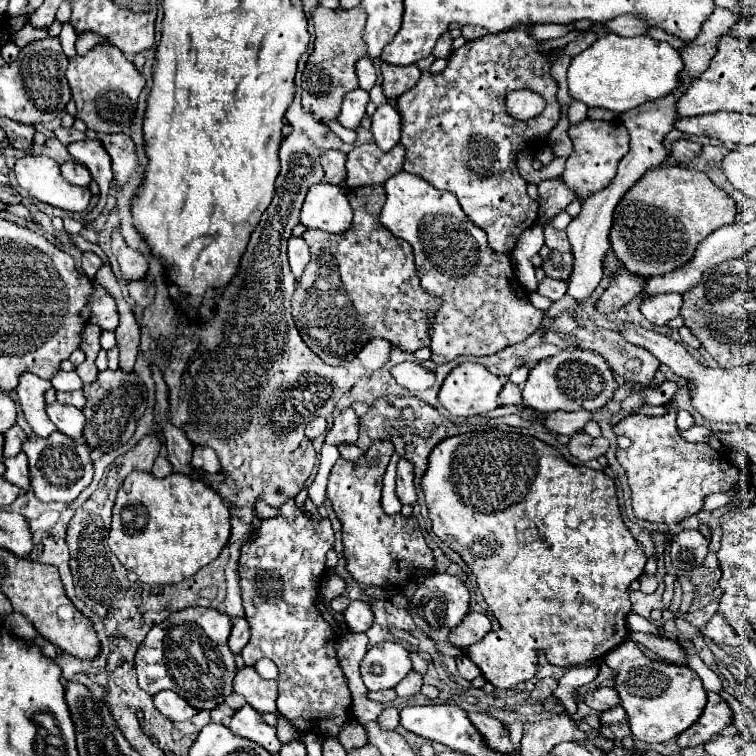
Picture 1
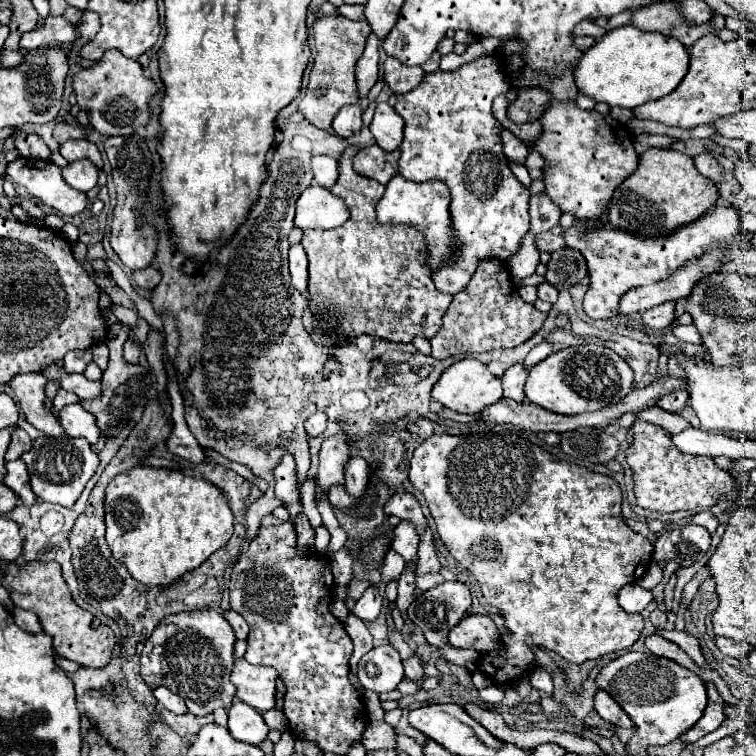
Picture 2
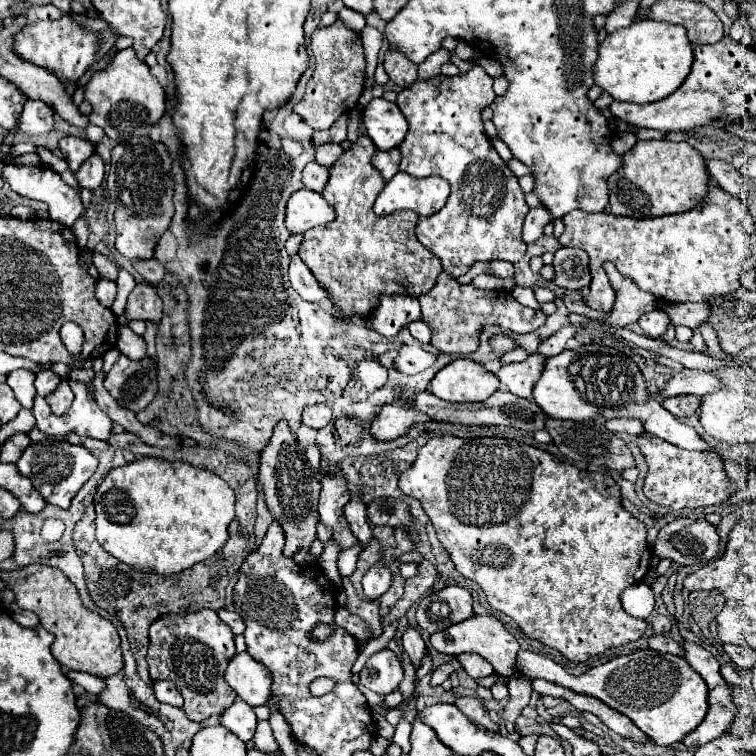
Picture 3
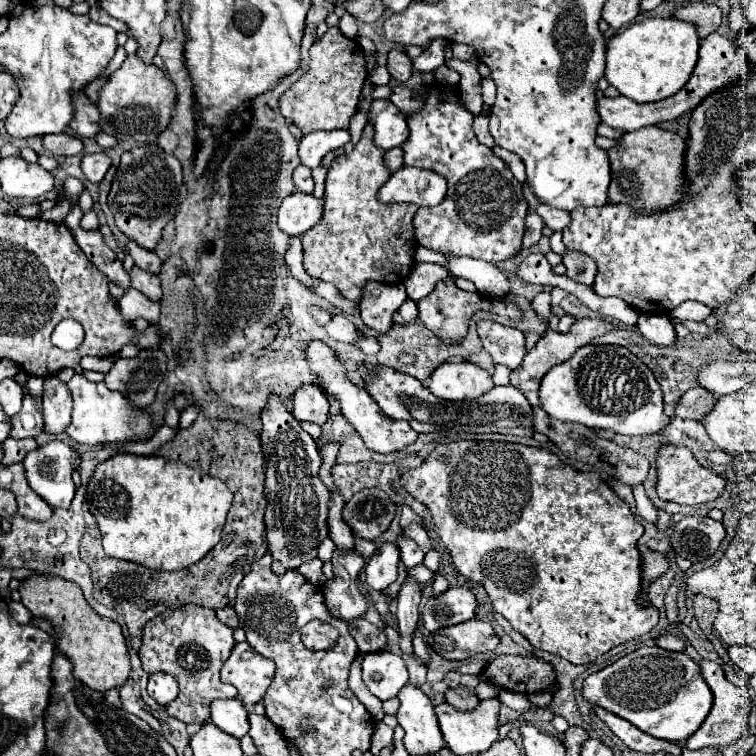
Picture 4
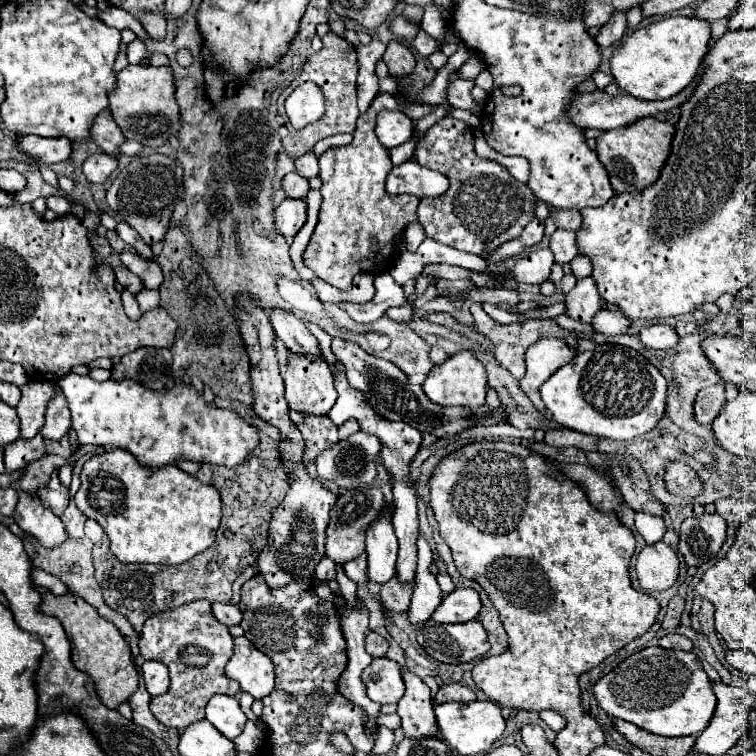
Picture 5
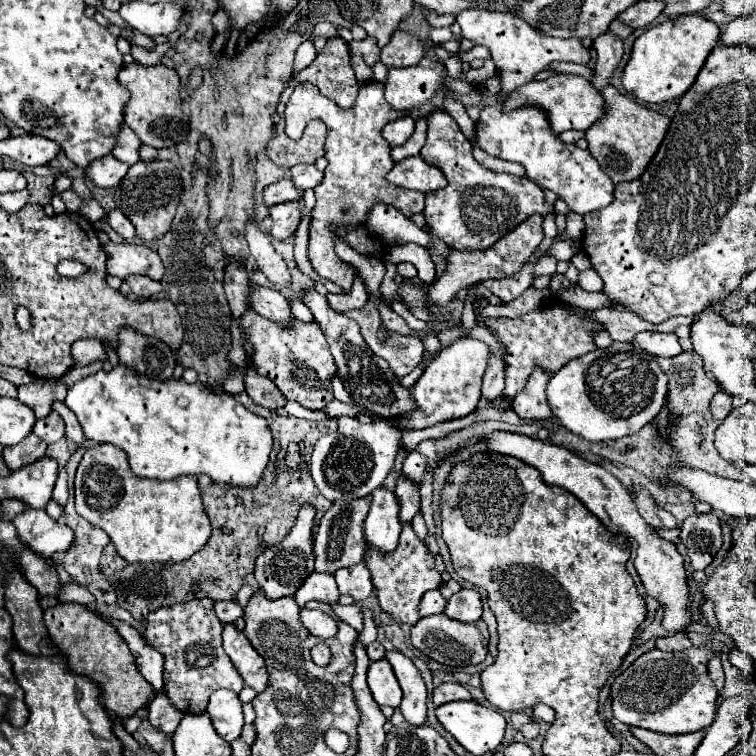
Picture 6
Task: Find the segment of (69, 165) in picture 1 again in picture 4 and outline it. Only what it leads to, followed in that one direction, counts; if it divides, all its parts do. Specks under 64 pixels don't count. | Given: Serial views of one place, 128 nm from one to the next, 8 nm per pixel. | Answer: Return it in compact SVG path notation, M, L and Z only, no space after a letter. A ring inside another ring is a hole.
M84 154L82 158L82 172L94 184L102 182L108 168L110 168L110 158L106 154Z

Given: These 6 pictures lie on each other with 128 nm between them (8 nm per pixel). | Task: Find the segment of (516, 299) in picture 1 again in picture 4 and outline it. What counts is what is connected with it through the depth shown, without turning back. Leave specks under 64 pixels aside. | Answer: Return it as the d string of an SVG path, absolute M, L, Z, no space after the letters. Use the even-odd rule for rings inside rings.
M402 166L388 182L378 190L378 198L384 204L414 202L418 206L434 206L446 196L446 180L432 172L414 166ZM442 280L426 298L422 298L418 302L418 314L420 314L420 320L430 328L434 330L444 342L460 342L466 332L468 332L468 320L474 312L478 310L492 310L500 316L506 316L506 318L520 318L520 312L518 308L514 308L512 304L504 304L502 300L496 300L496 298L484 298L484 296L478 296L476 292L466 292L466 290L460 290L454 280Z

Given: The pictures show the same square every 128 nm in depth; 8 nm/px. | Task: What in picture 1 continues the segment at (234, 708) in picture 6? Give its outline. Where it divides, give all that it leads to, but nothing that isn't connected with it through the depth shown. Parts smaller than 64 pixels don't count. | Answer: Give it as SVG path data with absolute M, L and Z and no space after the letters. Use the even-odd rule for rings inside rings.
M244 704L240 710L230 720L228 726L236 736L248 738L260 746L264 746L270 754L276 754L280 750L280 742L276 738L276 730L270 728L264 720L262 714L256 712L250 704Z

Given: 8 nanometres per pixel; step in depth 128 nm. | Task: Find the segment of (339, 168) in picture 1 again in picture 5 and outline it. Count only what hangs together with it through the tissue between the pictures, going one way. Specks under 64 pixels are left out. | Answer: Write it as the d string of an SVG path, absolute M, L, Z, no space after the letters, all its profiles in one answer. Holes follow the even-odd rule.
M290 172L282 178L282 190L286 192L288 198L306 198L310 186L308 186L308 180L298 176L296 172Z

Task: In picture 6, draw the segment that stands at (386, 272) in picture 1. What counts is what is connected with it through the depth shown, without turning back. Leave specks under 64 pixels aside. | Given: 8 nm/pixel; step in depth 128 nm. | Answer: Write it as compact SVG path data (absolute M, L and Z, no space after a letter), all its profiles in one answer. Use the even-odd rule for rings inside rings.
M378 80L360 82L358 98L352 104L352 108L340 108L334 100L316 94L312 84L304 82L295 88L286 104L286 134L290 138L300 138L306 124L314 118L324 120L324 124L328 126L326 138L328 168L324 170L324 180L320 182L320 186L314 188L316 206L312 210L310 222L308 258L322 278L338 284L346 292L350 292L354 272L350 264L344 264L334 254L332 242L334 234L330 232L330 224L362 224L364 212L368 212L368 204L374 202L392 204L394 208L400 208L400 212L404 212L406 216L424 210L422 192L398 188L386 180L386 172L394 166L394 160L390 156L390 144L382 138L380 130L390 120L396 120L400 114L388 108L388 102L384 100L384 88L380 88L380 84L382 82Z

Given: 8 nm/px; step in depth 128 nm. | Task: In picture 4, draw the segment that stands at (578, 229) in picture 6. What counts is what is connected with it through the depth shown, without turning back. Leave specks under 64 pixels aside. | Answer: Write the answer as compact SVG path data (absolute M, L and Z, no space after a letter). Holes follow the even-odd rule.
M540 204L538 208L536 208L536 212L542 216L542 220L544 220L544 224L548 226L548 228L552 228L552 230L558 230L558 232L562 232L568 224L570 224L570 212L566 212L566 210L556 210L556 208L552 208L552 206L546 206L546 204Z

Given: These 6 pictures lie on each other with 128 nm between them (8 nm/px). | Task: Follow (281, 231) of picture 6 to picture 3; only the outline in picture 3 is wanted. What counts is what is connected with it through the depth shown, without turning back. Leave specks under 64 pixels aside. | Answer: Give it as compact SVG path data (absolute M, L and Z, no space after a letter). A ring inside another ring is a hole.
M298 190L290 196L286 204L286 218L284 224L292 234L304 234L314 226L328 224L334 218L332 206L312 190Z

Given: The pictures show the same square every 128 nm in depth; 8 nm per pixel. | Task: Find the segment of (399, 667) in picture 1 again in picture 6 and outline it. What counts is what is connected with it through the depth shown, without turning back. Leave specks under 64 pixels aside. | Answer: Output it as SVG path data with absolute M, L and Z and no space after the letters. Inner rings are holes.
M386 660L372 662L368 668L368 686L378 706L398 708L402 702L402 688Z

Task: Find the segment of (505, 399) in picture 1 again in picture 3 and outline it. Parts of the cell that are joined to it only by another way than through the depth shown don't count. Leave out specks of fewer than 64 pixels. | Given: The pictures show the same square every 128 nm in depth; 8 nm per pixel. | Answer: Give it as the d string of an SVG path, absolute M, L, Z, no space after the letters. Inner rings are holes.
M534 352L524 362L512 362L502 366L496 376L506 390L514 392L520 398L532 398L532 388L544 372L544 364L546 356Z

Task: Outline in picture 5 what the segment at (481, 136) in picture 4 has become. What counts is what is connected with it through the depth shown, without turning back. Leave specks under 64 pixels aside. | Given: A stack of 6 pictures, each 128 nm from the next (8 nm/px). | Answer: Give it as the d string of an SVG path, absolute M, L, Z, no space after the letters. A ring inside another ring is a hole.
M458 78L454 82L450 82L450 88L448 88L448 102L456 108L464 108L464 110L470 110L472 114L478 116L478 112L472 108L474 100L470 96L470 90L474 88L474 82L472 80L464 80L464 78Z

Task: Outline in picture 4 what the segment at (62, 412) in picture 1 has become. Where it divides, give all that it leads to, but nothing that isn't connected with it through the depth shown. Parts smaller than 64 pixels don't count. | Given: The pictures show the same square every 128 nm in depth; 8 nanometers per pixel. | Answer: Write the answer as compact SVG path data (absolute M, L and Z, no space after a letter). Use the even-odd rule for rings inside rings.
M74 374L66 382L66 386L74 398L72 422L66 428L66 434L78 444L106 444L106 442L126 442L126 440L144 442L152 436L152 432L158 430L152 416L144 408L134 406L128 396L106 388L102 382L94 384L86 380L82 374ZM30 376L25 384L25 391L32 394L38 402L38 408L42 411L42 392L44 379L37 376Z

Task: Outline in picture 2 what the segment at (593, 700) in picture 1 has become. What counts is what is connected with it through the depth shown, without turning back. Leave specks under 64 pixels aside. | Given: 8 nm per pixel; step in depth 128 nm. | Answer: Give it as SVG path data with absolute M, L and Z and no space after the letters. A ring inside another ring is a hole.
M598 690L598 692L594 694L594 710L596 710L608 724L612 724L612 726L616 726L616 728L632 728L632 726L634 726L632 720L626 716L626 712L620 710L618 704L616 704L606 692L602 692L602 690Z

